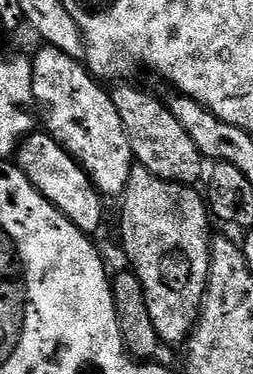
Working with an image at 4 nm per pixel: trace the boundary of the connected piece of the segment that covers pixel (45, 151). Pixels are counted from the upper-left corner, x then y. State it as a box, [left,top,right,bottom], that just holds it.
[17,130,104,234]

